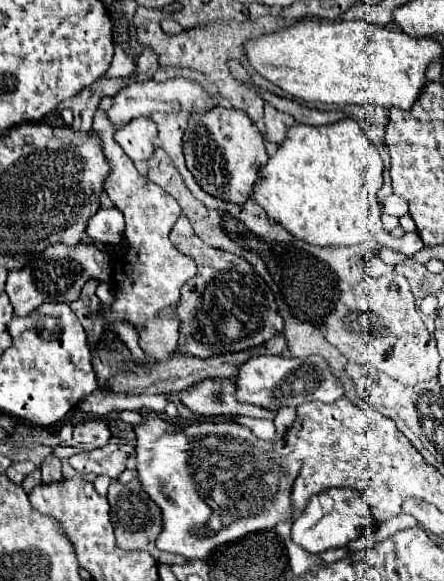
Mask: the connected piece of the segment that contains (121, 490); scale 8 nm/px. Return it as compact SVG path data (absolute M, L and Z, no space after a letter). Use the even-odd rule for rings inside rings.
M133 479L129 483L113 481L109 485L107 499L111 503L111 523L115 527L117 547L121 547L125 551L139 551L139 549L149 551L157 563L165 563L165 565L175 565L175 563L185 565L187 563L185 557L173 555L173 553L163 553L155 547L155 539L161 533L161 509L157 509L157 505L153 505L149 495L143 491L139 479Z

